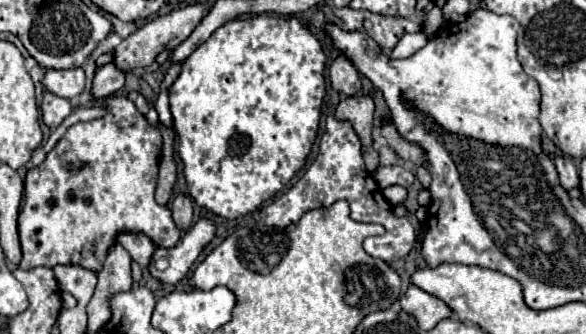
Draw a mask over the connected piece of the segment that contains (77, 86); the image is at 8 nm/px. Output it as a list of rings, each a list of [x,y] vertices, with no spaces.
[[[82,68],[46,70],[42,84],[56,96],[74,98],[80,96],[84,90],[84,70]]]

